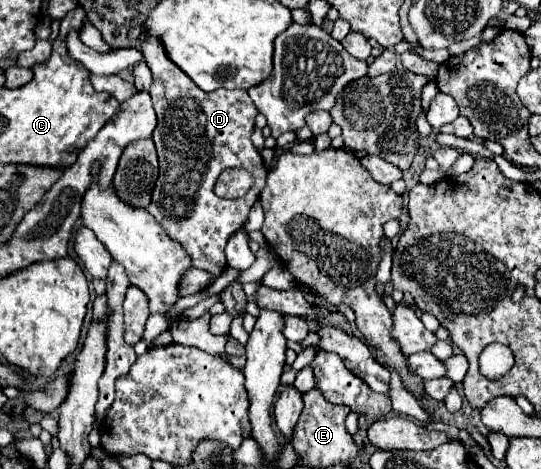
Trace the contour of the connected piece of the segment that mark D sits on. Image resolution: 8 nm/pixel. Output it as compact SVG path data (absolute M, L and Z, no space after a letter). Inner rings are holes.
M144 39L142 55L152 71L150 97L158 115L152 139L160 161L152 203L146 211L170 239L184 247L192 259L192 267L208 271L212 281L216 281L226 269L224 247L230 235L244 227L266 183L268 167L250 141L258 109L246 91L216 89L214 93L204 93L200 87L192 85L192 79L172 65L156 39ZM228 167L242 167L254 175L254 187L242 199L220 199L212 191L220 171Z

